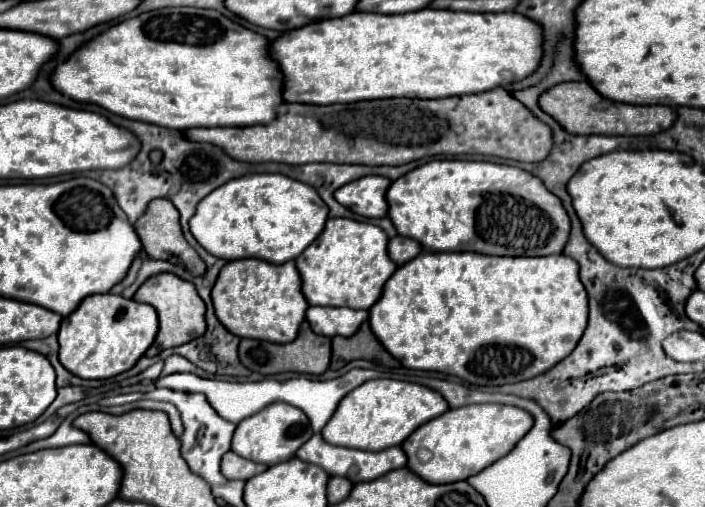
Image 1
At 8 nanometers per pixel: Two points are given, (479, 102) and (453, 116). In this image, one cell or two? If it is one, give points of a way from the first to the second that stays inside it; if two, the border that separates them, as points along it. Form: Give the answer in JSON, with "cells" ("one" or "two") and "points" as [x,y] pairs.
{"cells":"one","points":[[466,106]]}

